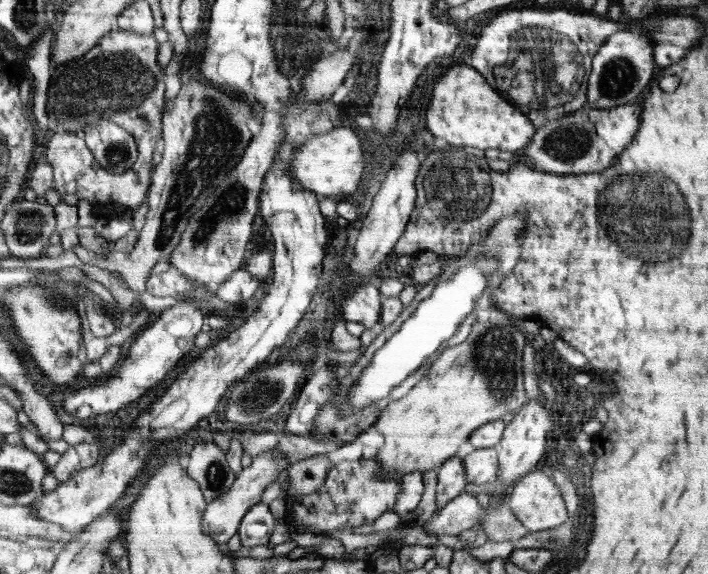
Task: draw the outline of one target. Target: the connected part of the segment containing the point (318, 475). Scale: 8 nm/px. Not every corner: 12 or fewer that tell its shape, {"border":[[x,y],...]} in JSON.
{"border":[[314,455],[288,465],[286,504],[320,493],[330,459]]}

